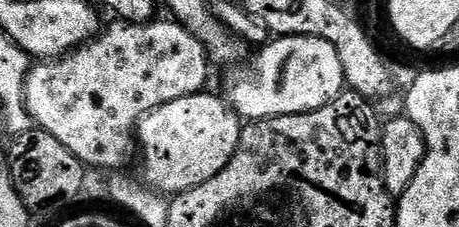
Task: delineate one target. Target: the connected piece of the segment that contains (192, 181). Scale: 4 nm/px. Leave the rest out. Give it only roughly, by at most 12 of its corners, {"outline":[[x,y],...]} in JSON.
{"outline":[[190,94],[137,127],[164,196],[213,180],[237,152],[226,97]]}

